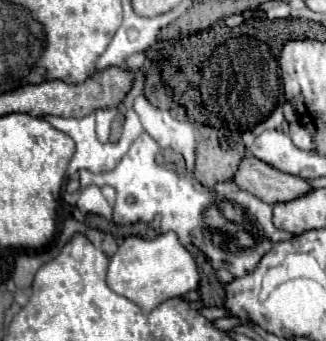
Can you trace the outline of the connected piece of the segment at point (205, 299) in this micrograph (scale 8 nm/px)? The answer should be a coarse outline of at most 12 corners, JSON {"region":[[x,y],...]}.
{"region":[[195,246],[203,306],[223,306],[225,290],[209,260]]}

